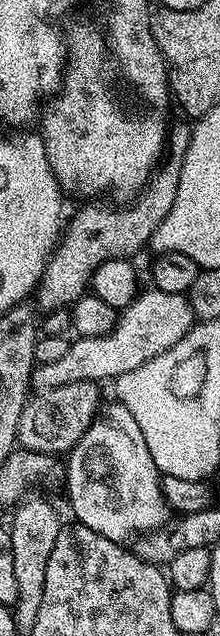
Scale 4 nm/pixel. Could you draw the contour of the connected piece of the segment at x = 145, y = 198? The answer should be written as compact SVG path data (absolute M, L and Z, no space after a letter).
M190 124L170 126L169 152L162 164L152 173L150 184L132 200L136 200L132 205L119 205L114 209L111 205L87 203L84 204L87 205L84 209L77 210L72 217L70 214L55 251L47 260L43 276L39 278L39 284L33 293L33 297L39 300L40 310L67 309L74 305L78 297L88 292L91 277L102 261L122 257L134 258L134 253L150 242L165 215L169 215L169 207L173 207L173 199L177 197L177 183L181 175L183 156L189 147L191 130Z

